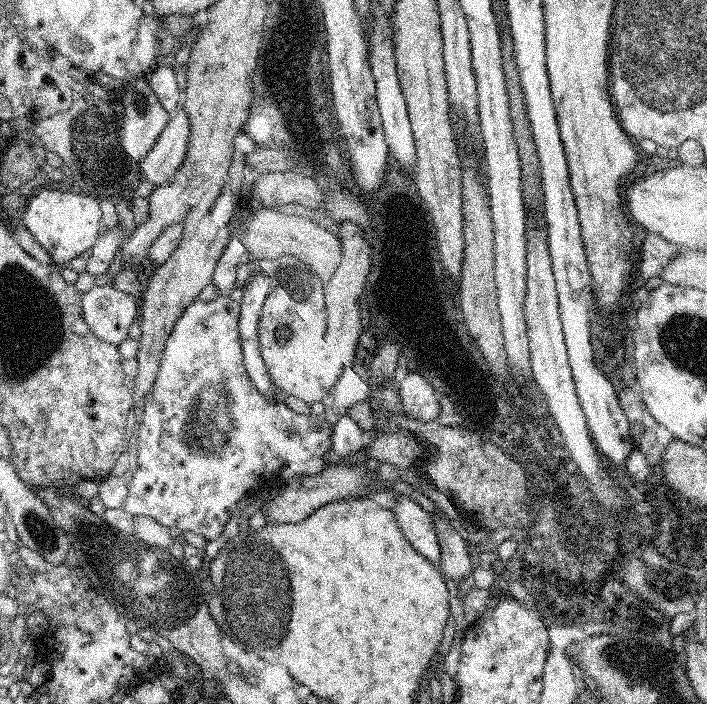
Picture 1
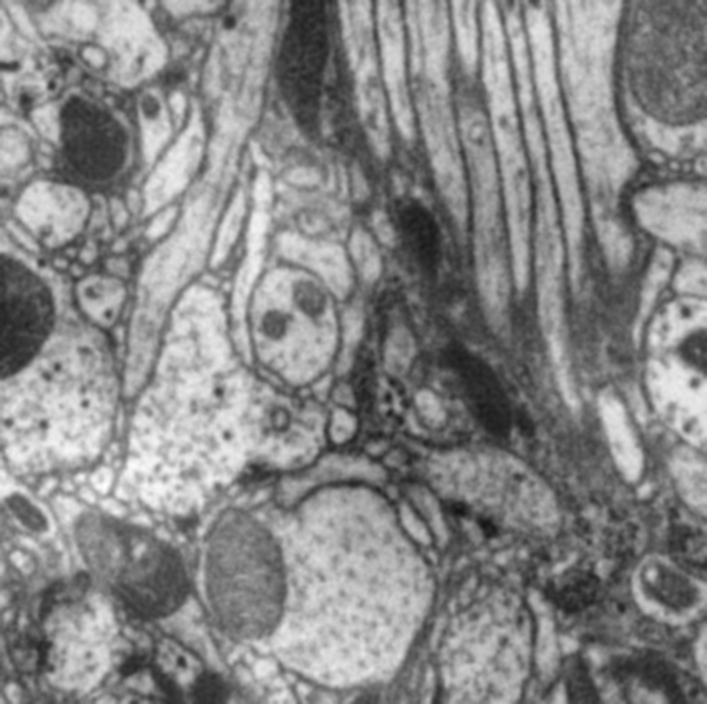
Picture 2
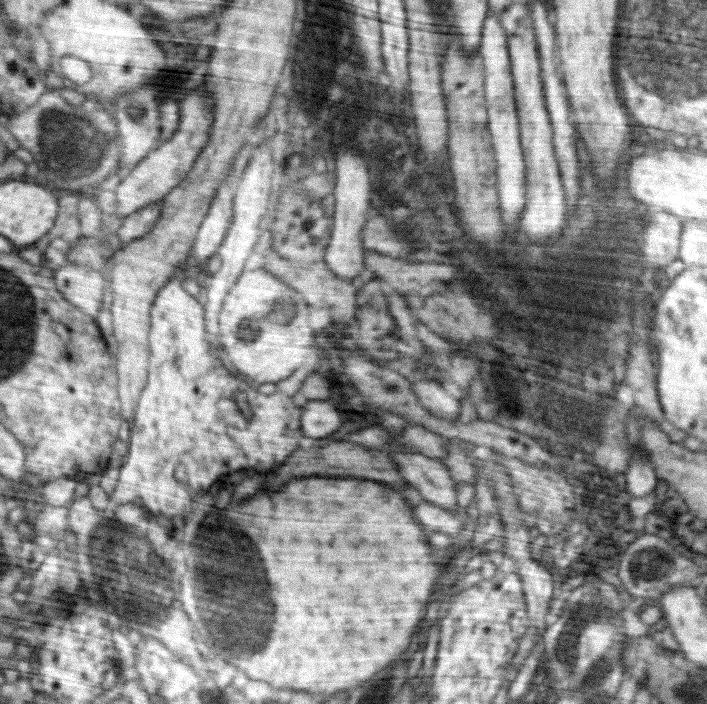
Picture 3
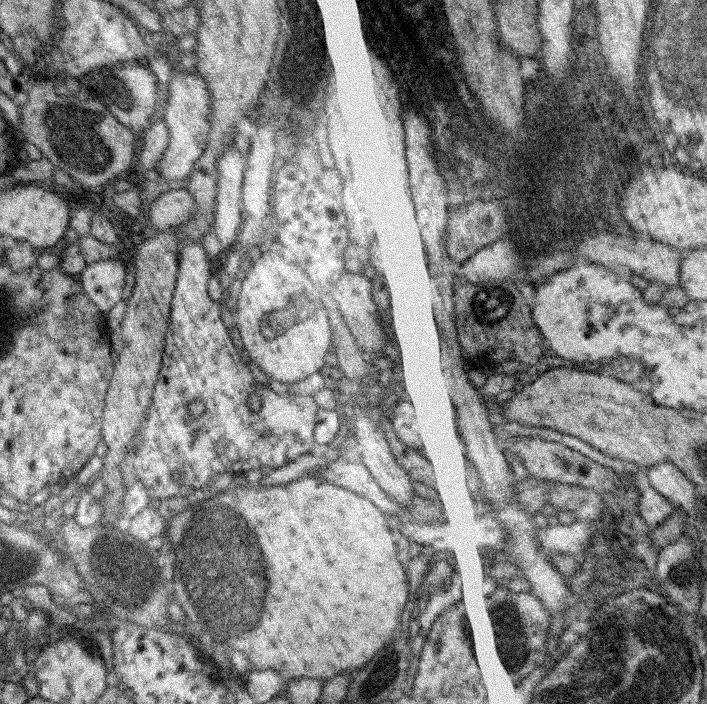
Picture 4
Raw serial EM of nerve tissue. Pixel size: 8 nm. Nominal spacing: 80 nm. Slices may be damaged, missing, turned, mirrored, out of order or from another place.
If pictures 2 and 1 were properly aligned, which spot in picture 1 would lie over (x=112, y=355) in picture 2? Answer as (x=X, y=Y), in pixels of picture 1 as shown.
(x=123, y=367)

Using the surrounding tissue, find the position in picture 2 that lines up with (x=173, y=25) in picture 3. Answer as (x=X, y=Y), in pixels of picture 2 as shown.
(x=177, y=17)

